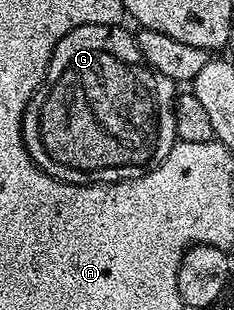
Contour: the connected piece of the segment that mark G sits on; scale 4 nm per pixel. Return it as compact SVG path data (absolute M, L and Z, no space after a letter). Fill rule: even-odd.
M86 23L65 33L65 37L61 37L61 41L57 41L53 49L43 83L27 102L27 107L23 111L23 144L31 155L32 161L54 179L60 179L66 183L120 183L126 179L139 179L151 168L161 165L161 161L165 161L165 157L177 141L175 133L177 85L169 77L165 77L165 73L157 73L157 69L148 65L141 53L136 36L130 35L125 28L126 26L123 25L110 27Z

